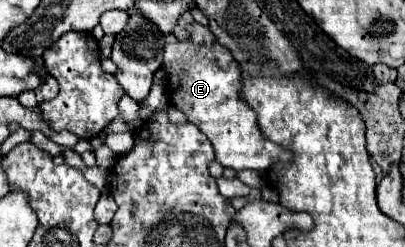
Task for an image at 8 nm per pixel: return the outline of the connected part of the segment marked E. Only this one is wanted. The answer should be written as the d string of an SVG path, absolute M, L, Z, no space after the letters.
M191 23L187 31L189 39L165 45L162 66L165 68L168 84L175 86L173 105L185 113L187 121L195 123L207 135L215 149L215 159L223 167L231 167L235 171L265 171L271 163L289 159L285 155L289 151L261 135L255 113L239 97L241 77L239 65L235 63L233 55L219 45L215 35L207 27Z

